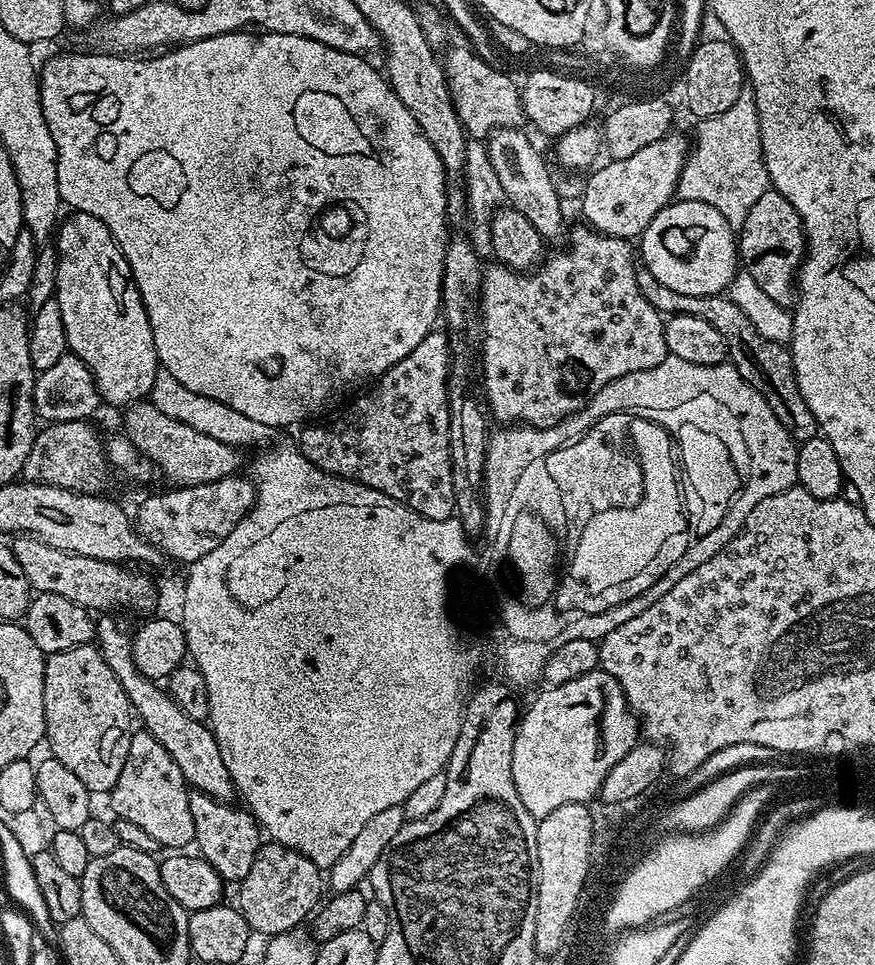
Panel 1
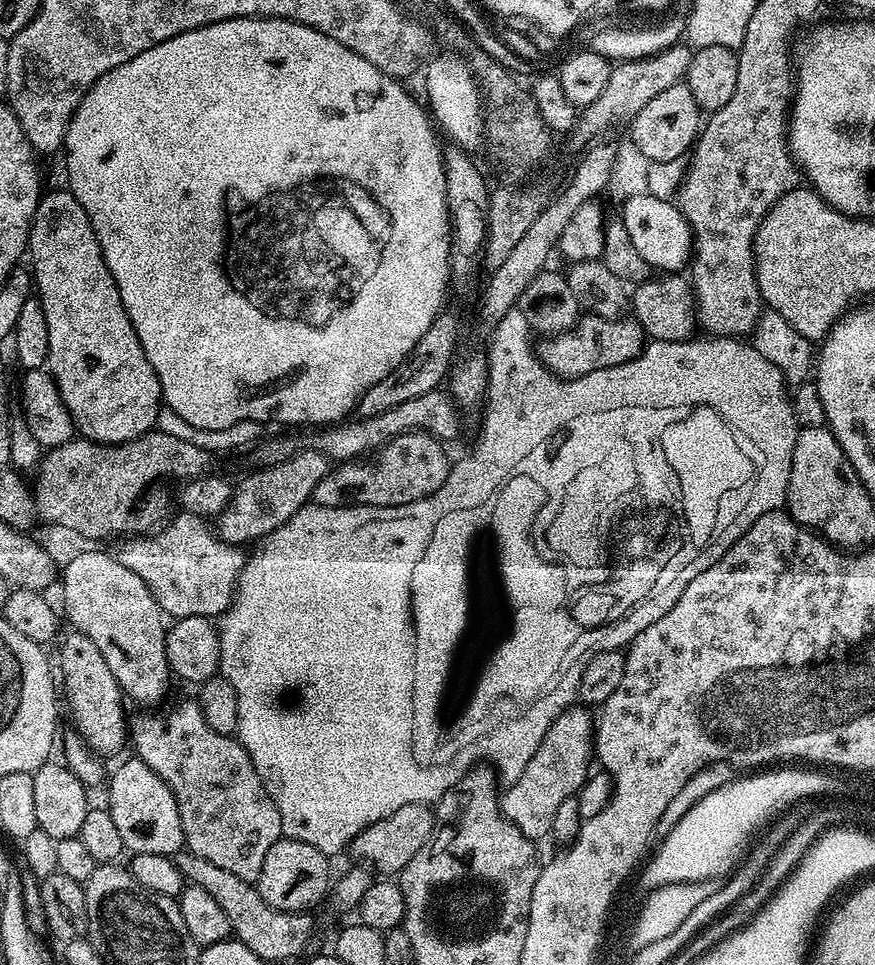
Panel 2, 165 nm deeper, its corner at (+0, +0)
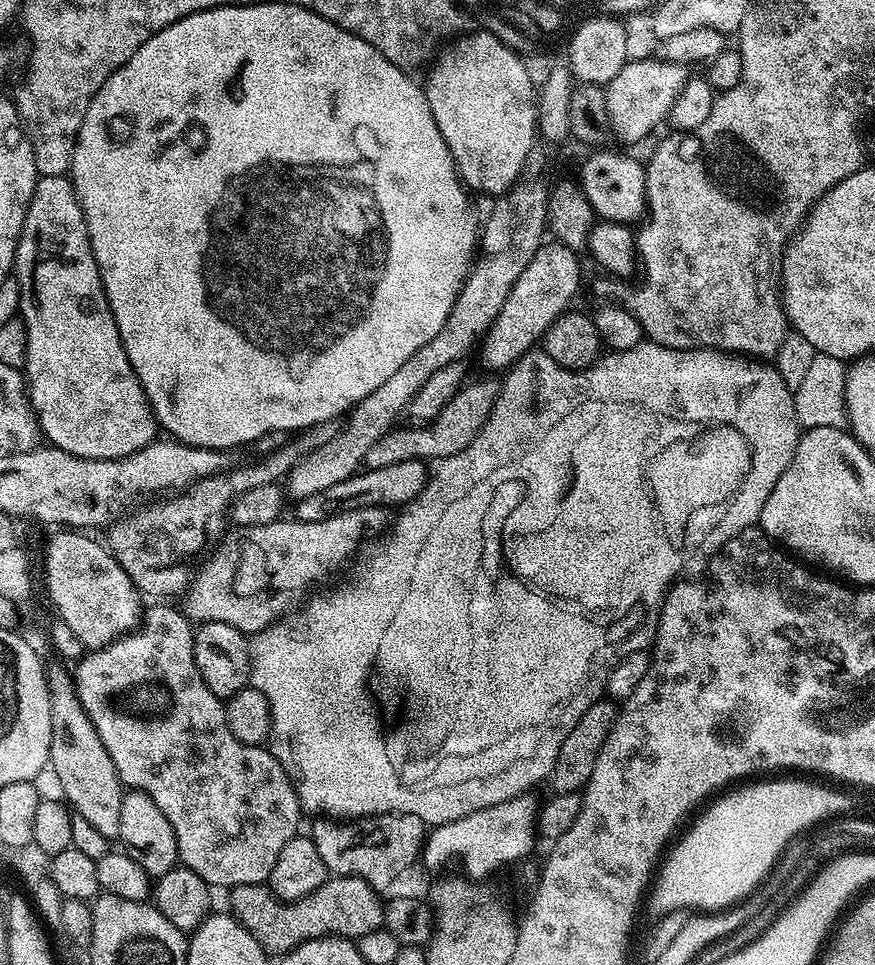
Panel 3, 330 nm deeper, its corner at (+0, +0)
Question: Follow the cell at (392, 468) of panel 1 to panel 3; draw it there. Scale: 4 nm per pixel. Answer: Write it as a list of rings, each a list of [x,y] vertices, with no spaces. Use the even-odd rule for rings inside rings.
[[[422,460],[398,462],[398,466],[382,466],[382,470],[370,468],[346,478],[345,481],[337,482],[326,490],[319,490],[316,494],[295,501],[294,516],[295,519],[306,522],[322,522],[346,510],[369,510],[368,508],[376,508],[379,504],[384,508],[392,508],[395,504],[403,506],[422,494],[429,479],[429,465]]]

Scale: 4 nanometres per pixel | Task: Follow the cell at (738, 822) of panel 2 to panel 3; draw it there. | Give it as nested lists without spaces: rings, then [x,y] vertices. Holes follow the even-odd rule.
[[[764,778],[758,784],[752,783],[756,782],[745,783],[740,786],[745,788],[740,788],[737,792],[729,791],[724,794],[729,796],[724,796],[721,800],[713,799],[699,813],[700,821],[680,841],[675,841],[676,849],[667,853],[668,861],[666,856],[658,868],[658,886],[651,902],[651,908],[656,912],[662,914],[664,909],[670,911],[679,907],[689,910],[727,910],[739,904],[760,887],[764,877],[776,865],[776,860],[785,855],[784,847],[792,839],[795,841],[804,834],[799,832],[804,832],[807,828],[815,829],[821,822],[849,811],[847,798],[842,793],[827,788],[827,783],[824,782],[809,779],[805,784],[770,784]]]

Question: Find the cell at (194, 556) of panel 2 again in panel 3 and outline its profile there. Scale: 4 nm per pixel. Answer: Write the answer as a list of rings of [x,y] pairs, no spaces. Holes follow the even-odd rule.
[[[346,510],[322,522],[279,518],[266,525],[237,527],[234,530],[236,532],[230,533],[217,546],[216,553],[201,566],[200,573],[193,578],[192,585],[184,596],[184,604],[182,603],[184,615],[192,622],[226,622],[226,626],[234,626],[245,634],[262,631],[275,623],[296,599],[299,601],[315,580],[334,571],[356,546],[359,547],[364,527],[368,524],[364,516],[367,515],[361,510]]]

